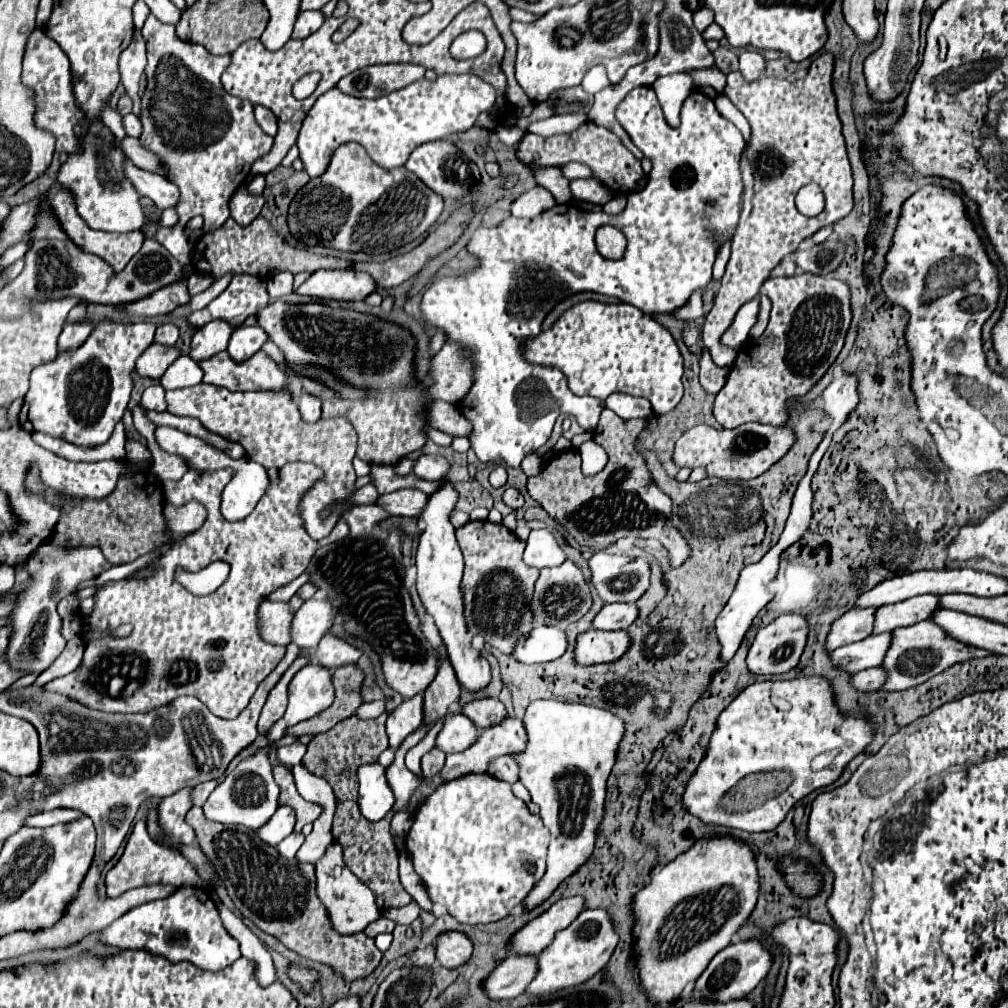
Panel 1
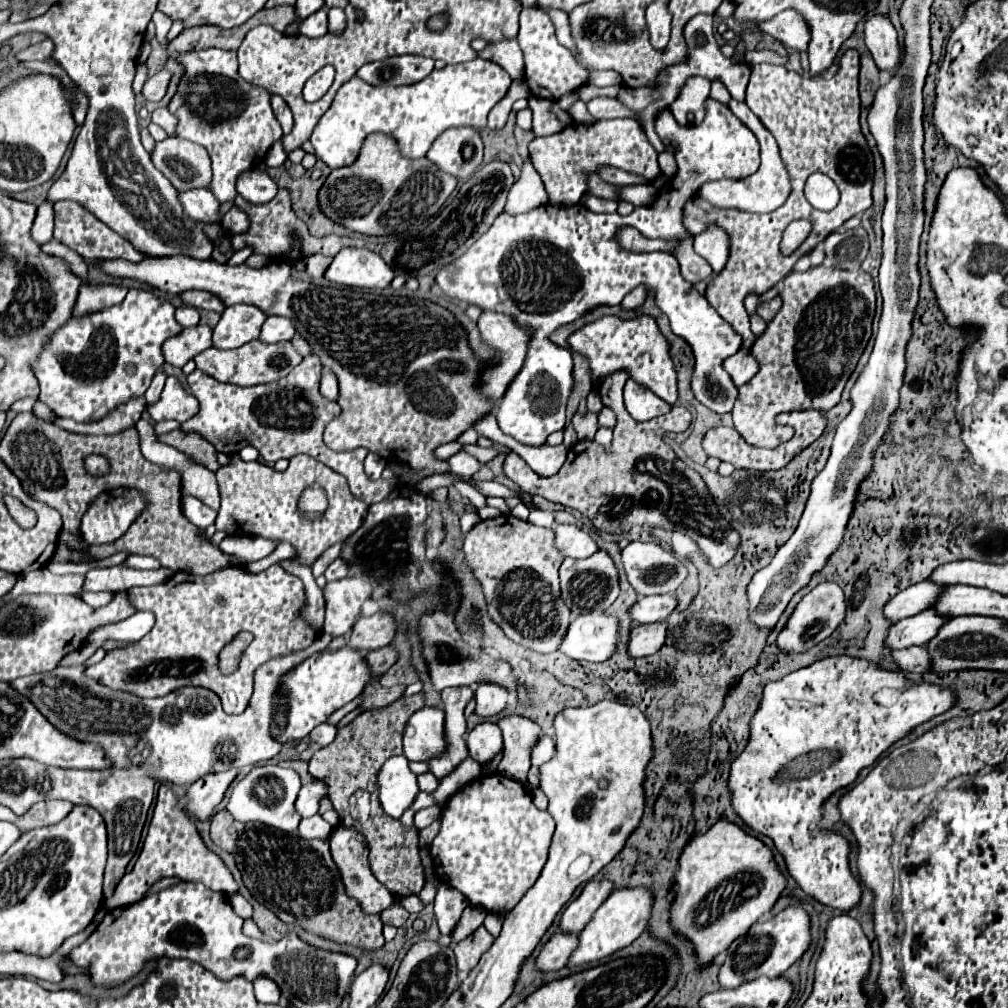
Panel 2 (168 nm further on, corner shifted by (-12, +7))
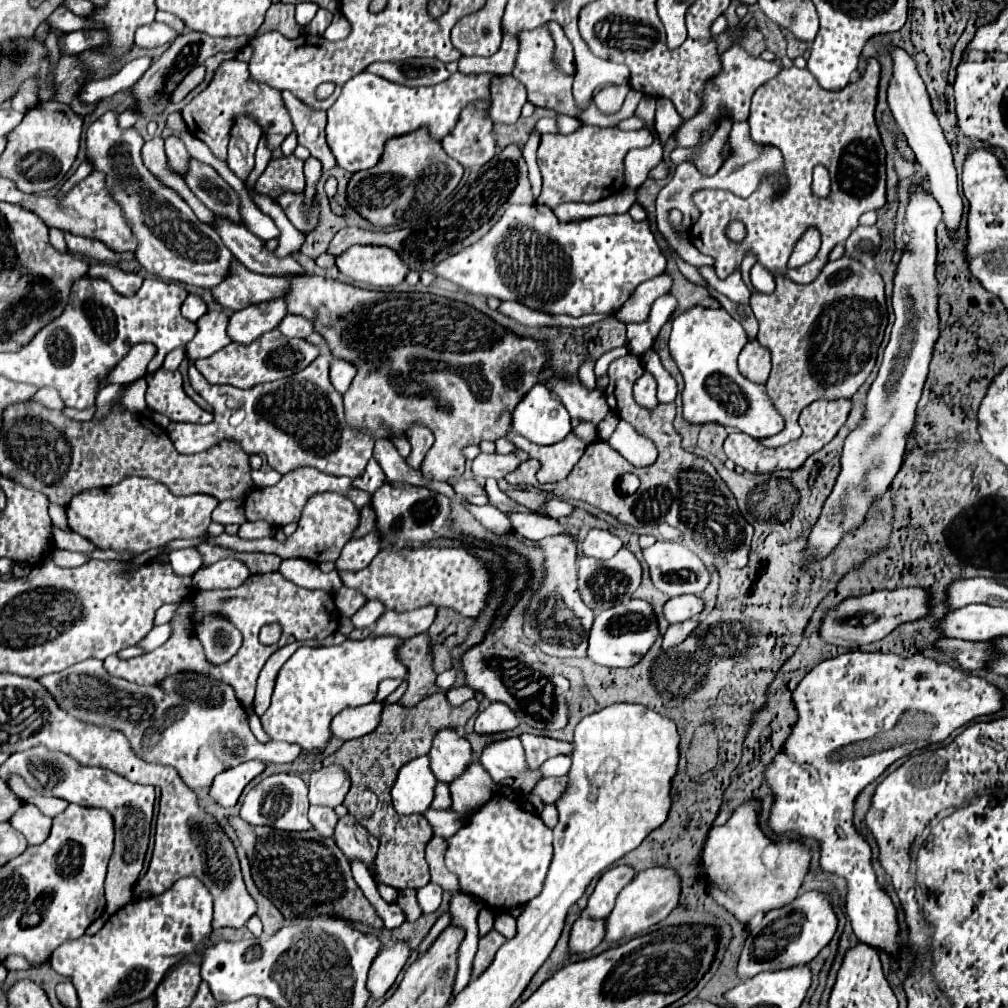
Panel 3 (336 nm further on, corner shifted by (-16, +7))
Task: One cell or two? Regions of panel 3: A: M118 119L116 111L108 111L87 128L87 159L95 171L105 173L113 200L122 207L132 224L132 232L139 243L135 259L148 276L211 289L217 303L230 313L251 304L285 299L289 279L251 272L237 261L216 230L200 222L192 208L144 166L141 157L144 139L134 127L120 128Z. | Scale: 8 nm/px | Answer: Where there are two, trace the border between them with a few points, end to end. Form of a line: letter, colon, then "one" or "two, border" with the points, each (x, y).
A: two, border (235, 259), (230, 265), (228, 274), (214, 287), (210, 288)

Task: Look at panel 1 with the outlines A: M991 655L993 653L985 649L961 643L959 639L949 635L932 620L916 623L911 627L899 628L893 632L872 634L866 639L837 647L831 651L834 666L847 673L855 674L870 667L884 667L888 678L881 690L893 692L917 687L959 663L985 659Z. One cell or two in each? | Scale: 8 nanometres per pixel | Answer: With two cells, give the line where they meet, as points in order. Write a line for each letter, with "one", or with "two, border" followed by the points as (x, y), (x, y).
A: two, border (893, 632), (890, 646), (881, 665)

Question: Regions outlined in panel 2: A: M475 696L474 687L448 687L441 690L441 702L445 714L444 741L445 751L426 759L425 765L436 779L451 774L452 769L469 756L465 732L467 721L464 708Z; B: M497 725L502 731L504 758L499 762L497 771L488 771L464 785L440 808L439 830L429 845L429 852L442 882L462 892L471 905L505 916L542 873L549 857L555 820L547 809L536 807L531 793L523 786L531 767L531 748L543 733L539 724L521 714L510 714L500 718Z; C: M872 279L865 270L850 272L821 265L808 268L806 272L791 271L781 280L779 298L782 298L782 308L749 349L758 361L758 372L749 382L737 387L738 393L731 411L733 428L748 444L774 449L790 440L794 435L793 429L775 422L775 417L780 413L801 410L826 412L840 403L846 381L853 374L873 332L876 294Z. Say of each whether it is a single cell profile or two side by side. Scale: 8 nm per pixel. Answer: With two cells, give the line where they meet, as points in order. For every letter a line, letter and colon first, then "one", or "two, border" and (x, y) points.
A: one
B: two, border (496, 771), (509, 778), (522, 783)
C: one

